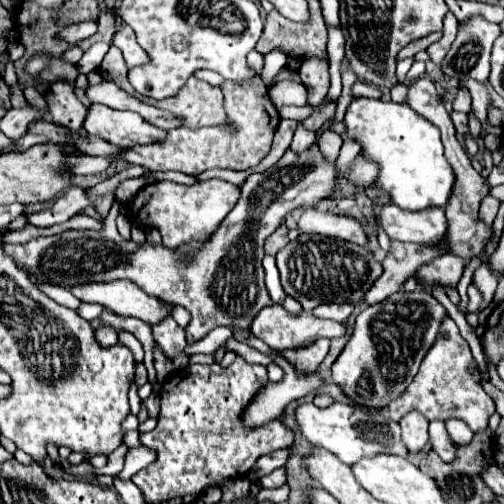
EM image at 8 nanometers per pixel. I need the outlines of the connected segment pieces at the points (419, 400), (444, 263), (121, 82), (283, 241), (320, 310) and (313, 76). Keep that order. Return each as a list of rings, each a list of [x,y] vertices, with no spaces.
[[[446,314],[446,320],[442,320],[442,328],[438,330],[438,336],[426,356],[420,364],[420,372],[414,378],[414,382],[406,388],[406,392],[394,400],[388,408],[392,420],[400,420],[406,412],[418,410],[428,420],[446,420],[446,418],[460,418],[464,420],[472,432],[486,430],[488,418],[494,414],[494,400],[484,392],[484,388],[478,382],[478,372],[472,372],[476,366],[468,342],[460,336],[458,326],[452,322],[452,318]]]
[[[442,254],[438,258],[434,258],[432,262],[424,264],[424,268],[418,268],[416,272],[416,280],[420,284],[424,284],[426,290],[432,288],[432,284],[440,284],[442,288],[446,286],[454,286],[460,282],[462,272],[464,272],[466,260],[454,254]]]
[[[110,48],[108,50],[108,54],[104,56],[104,62],[102,62],[102,72],[106,72],[120,88],[124,88],[126,92],[132,92],[132,86],[130,86],[130,82],[128,82],[128,78],[126,78],[126,72],[128,72],[128,68],[126,68],[125,60],[122,58],[122,52],[118,52],[118,48]]]
[[[280,226],[280,228],[266,240],[264,250],[266,250],[266,254],[276,256],[276,252],[278,252],[280,248],[284,248],[286,244],[288,244],[288,228],[286,228],[286,226]]]
[[[322,304],[314,308],[314,316],[336,320],[336,322],[346,322],[352,310],[354,310],[354,304]]]
[[[306,60],[302,62],[298,74],[300,74],[300,80],[302,84],[306,86],[308,90],[308,106],[316,108],[324,102],[326,98],[326,92],[330,88],[330,74],[328,74],[328,64],[324,60]]]

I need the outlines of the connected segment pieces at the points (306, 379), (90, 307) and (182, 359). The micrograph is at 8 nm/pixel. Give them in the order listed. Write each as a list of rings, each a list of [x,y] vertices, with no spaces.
[[[256,344],[256,350],[260,350],[260,352],[264,352],[264,354],[268,354],[268,356],[272,356],[274,358],[274,362],[278,364],[278,366],[282,366],[282,370],[284,370],[284,378],[280,380],[280,382],[270,382],[270,384],[266,384],[266,388],[262,388],[262,392],[258,392],[256,396],[254,396],[254,404],[250,404],[248,408],[246,408],[246,414],[244,414],[244,418],[242,420],[246,420],[246,426],[262,426],[262,424],[266,424],[266,422],[270,422],[270,420],[274,420],[274,418],[280,418],[282,416],[282,412],[284,412],[284,408],[292,402],[292,400],[298,400],[298,398],[302,398],[302,396],[306,396],[308,392],[312,392],[312,390],[318,390],[318,392],[328,392],[334,400],[338,400],[338,402],[344,402],[344,404],[352,404],[348,398],[346,398],[346,394],[342,394],[340,392],[340,388],[336,386],[336,384],[326,384],[326,382],[322,382],[316,374],[308,374],[308,376],[300,376],[294,368],[292,368],[292,364],[288,364],[282,356],[278,356],[276,352],[272,352],[266,344]]]
[[[80,304],[80,308],[76,310],[76,314],[80,316],[80,318],[84,318],[84,320],[94,320],[100,312],[102,312],[104,308],[102,306],[94,306],[94,304]]]
[[[172,316],[152,326],[152,334],[154,334],[156,344],[164,350],[164,354],[174,356],[174,364],[178,368],[184,368],[188,364],[188,358],[184,356],[184,346],[187,345],[185,331],[178,326]]]

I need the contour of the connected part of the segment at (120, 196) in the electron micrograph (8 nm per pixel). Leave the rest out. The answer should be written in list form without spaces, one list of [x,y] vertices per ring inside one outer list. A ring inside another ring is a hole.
[[[144,175],[130,178],[130,180],[122,180],[122,182],[116,186],[114,196],[116,196],[118,202],[130,202],[130,200],[138,194],[138,190],[140,190],[144,184],[146,184],[146,182],[144,182]]]

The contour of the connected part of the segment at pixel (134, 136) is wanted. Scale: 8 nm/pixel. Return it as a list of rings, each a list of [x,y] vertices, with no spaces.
[[[92,104],[90,114],[84,122],[88,134],[96,134],[104,140],[110,140],[118,148],[130,148],[136,144],[152,144],[166,136],[164,130],[148,124],[136,112],[112,110],[104,104]]]

